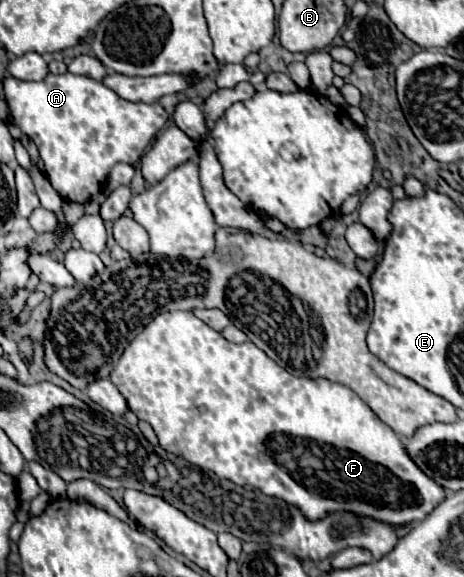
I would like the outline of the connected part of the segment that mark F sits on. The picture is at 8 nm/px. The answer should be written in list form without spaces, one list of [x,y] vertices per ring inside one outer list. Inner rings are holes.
[[[165,312],[165,314],[159,314],[155,320],[151,320],[145,326],[145,330],[141,330],[131,340],[131,344],[125,348],[125,352],[121,354],[121,358],[119,358],[119,362],[113,368],[109,378],[117,386],[117,390],[123,394],[123,398],[127,400],[129,410],[139,420],[145,420],[153,426],[157,438],[159,438],[159,446],[163,450],[167,450],[171,454],[179,454],[199,468],[213,470],[219,478],[227,478],[239,486],[251,484],[255,488],[261,488],[263,494],[281,498],[281,500],[297,506],[309,520],[323,518],[325,514],[329,514],[333,510],[349,510],[349,512],[355,512],[359,516],[371,516],[371,518],[387,522],[387,524],[403,526],[403,524],[421,522],[447,496],[447,492],[441,486],[437,486],[429,476],[425,476],[413,464],[413,460],[407,456],[397,434],[385,422],[381,422],[379,416],[351,388],[337,384],[337,382],[331,382],[327,378],[315,378],[315,380],[313,378],[297,378],[297,376],[289,374],[285,368],[281,368],[277,362],[273,362],[253,342],[233,344],[233,342],[225,340],[217,330],[209,328],[203,320],[195,318],[193,312]]]

